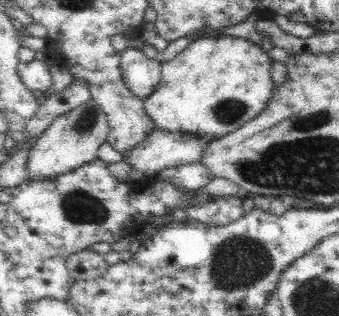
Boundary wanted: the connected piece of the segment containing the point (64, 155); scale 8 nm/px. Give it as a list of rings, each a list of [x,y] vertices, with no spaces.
[[[89,98],[79,107],[57,117],[39,135],[29,151],[29,159],[27,159],[29,175],[27,175],[27,179],[29,181],[43,181],[43,178],[59,176],[95,160],[98,157],[97,149],[106,142],[108,135],[109,122],[107,115],[93,98]]]

